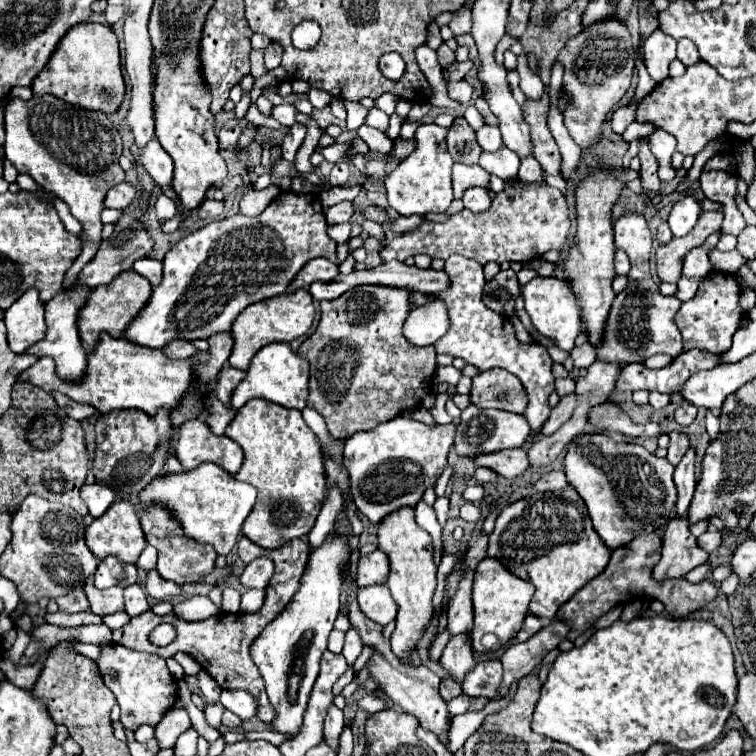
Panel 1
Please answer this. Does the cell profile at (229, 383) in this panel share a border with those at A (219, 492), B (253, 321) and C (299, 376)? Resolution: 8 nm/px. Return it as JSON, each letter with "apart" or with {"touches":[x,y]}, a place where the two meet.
{"A":"apart","B":{"touches":[235,367]},"C":{"touches":[236,387]}}

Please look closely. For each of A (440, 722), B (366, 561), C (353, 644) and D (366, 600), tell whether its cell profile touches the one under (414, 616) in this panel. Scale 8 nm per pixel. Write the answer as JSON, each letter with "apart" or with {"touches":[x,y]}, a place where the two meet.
{"A":{"touches":[392,651]},"B":{"touches":[388,562]},"C":"apart","D":{"touches":[393,599]}}

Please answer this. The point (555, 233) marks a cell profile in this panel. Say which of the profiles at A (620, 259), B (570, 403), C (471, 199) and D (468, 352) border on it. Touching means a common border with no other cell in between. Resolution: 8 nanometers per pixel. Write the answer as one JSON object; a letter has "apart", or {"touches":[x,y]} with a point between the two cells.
{"A":"apart","B":"apart","C":{"touches":[479,212]},"D":{"touches":[466,257]}}

